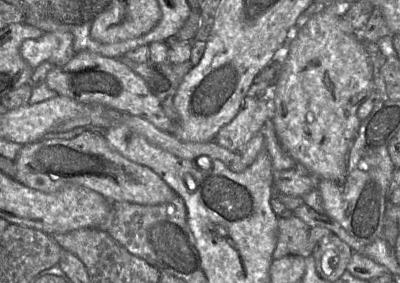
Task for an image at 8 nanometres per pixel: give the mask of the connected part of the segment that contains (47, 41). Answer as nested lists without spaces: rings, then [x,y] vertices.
[[[69,31],[44,32],[37,39],[25,40],[20,54],[33,69],[42,62],[49,62],[54,67],[64,66],[75,55],[73,39]]]

